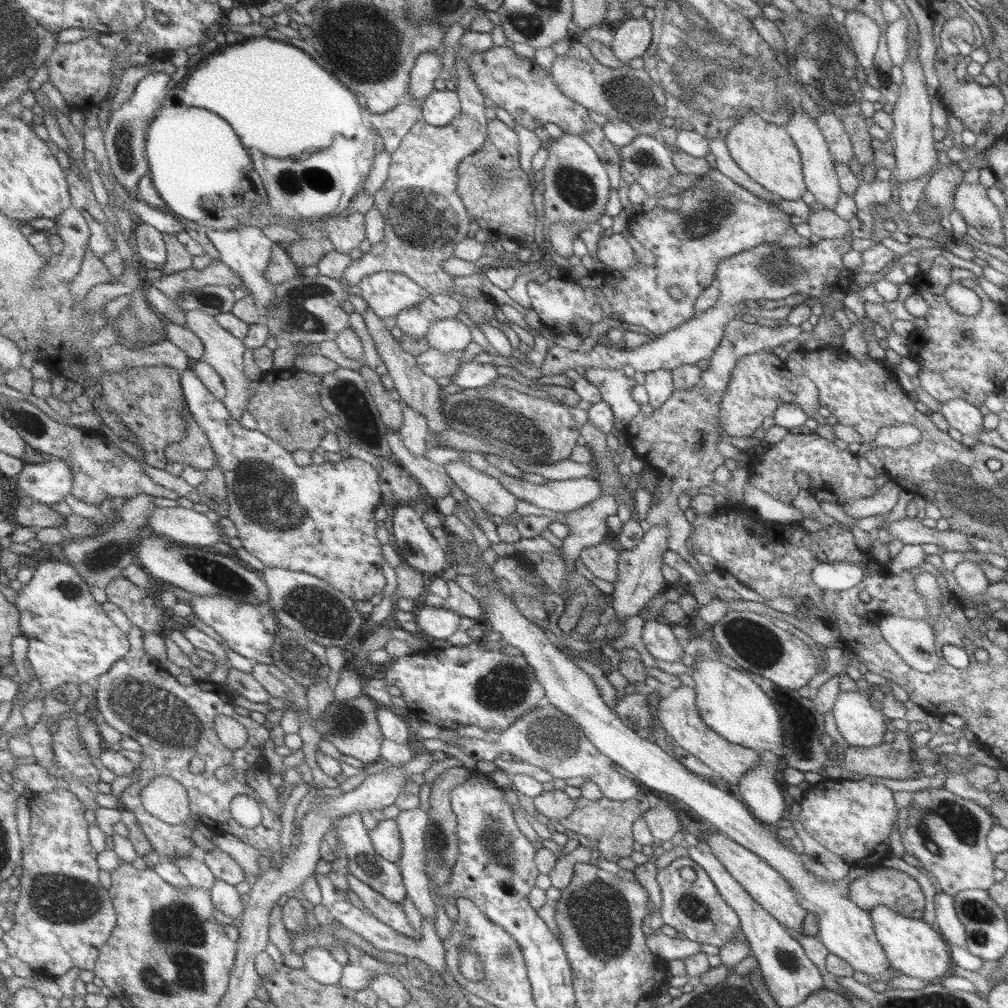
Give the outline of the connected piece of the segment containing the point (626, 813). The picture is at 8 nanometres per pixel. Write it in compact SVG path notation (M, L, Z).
M646 791L639 792L634 798L625 801L615 801L600 797L598 800L590 800L580 797L575 800L574 810L564 820L558 820L555 824L561 830L572 830L576 834L586 836L588 840L598 848L602 858L608 862L618 862L620 858L628 858L633 852L634 846L632 827L651 807L647 799Z

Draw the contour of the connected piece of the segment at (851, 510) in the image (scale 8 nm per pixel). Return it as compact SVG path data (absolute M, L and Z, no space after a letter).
M890 480L884 486L878 488L874 496L847 502L847 506L842 508L843 512L852 518L886 517L891 510L894 510L894 506L898 502L898 494L903 489L899 484Z

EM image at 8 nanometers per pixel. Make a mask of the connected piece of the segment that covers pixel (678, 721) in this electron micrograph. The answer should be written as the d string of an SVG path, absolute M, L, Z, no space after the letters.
M680 686L670 696L662 698L655 710L654 718L660 720L662 728L666 730L675 747L683 748L688 754L696 756L700 762L706 764L713 772L715 780L724 780L728 784L738 784L746 773L752 771L760 756L755 750L744 748L739 744L728 742L723 736L716 734L703 720L696 708L696 694L693 688Z

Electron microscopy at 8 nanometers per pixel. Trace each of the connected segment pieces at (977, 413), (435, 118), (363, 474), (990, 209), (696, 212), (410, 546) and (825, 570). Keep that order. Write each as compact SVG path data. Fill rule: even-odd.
M961 398L947 400L942 403L939 412L946 418L949 428L956 429L962 436L982 436L982 441L985 439L982 431L982 412L967 400Z
M435 90L423 104L423 119L429 125L448 126L456 120L462 112L463 102L458 91Z
M193 368L185 370L182 375L189 408L213 444L219 465L227 476L229 518L235 523L245 549L259 558L266 567L312 573L353 599L370 600L376 594L382 595L388 582L382 570L384 550L382 542L378 540L378 510L384 497L381 472L366 460L351 456L338 462L301 465L295 459L295 453L286 450L278 440L267 433L244 428L232 416L227 404L211 391Z
M958 184L952 194L952 210L956 210L966 225L981 234L986 242L996 246L1004 245L1004 221L998 207L986 196L981 184Z
M712 168L712 172L706 172L706 175L698 177L698 180L694 182L694 188L677 191L677 193L680 196L680 204L678 204L676 212L657 207L652 211L640 210L629 218L627 224L630 234L654 254L656 258L654 267L643 264L637 255L635 267L621 272L623 280L616 279L614 276L603 280L589 274L578 280L550 278L544 284L529 282L527 289L531 308L538 313L542 324L546 328L557 328L560 332L581 338L574 325L575 320L583 319L591 325L600 322L603 318L614 318L621 323L644 326L646 330L650 330L659 337L695 316L694 304L698 296L710 285L716 283L716 269L719 260L727 259L743 250L768 242L776 243L782 248L807 247L812 244L810 239L800 238L796 234L795 226L790 223L792 215L785 213L780 206L764 202L764 200L760 200L760 197L754 196L752 192L746 192L744 188L740 188L738 184L734 184L730 178L722 176L714 168ZM672 287L678 287L682 291L682 295L684 295L682 300L670 298L668 289L672 289Z
M413 505L396 506L393 527L398 552L403 560L420 572L440 575L451 564L440 540Z
M820 563L814 568L812 580L824 592L845 591L862 582L863 568L856 563Z

